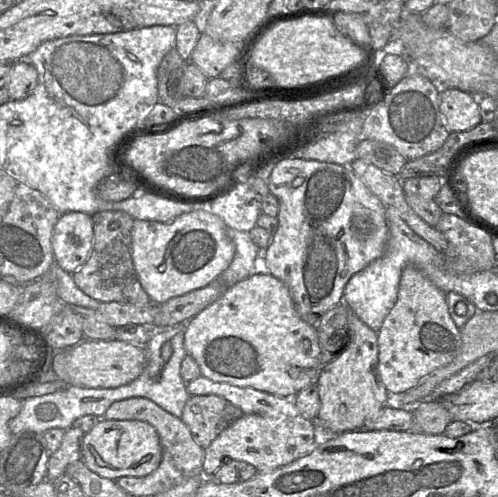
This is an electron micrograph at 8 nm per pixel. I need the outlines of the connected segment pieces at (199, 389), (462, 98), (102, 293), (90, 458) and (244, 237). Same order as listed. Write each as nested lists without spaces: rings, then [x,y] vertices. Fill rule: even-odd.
[[[200,376],[186,385],[190,395],[218,395],[238,407],[242,415],[205,449],[203,475],[210,478],[229,460],[245,461],[259,471],[288,465],[310,454],[316,444],[316,421],[302,416],[292,398],[273,395],[252,387],[239,387]]]
[[[441,88],[440,111],[450,133],[468,131],[482,122],[478,97],[454,88]]]
[[[101,211],[92,215],[93,244],[86,262],[72,273],[75,284],[86,295],[100,302],[150,304],[151,298],[143,289],[132,261],[132,227],[134,218],[123,211]]]
[[[139,420],[100,421],[83,436],[82,462],[100,477],[116,481],[121,477],[143,477],[160,465],[162,447],[156,429]]]
[[[228,228],[227,234],[235,244],[235,255],[219,276],[225,290],[255,273],[255,259],[258,253],[262,252],[252,241],[249,232]]]

